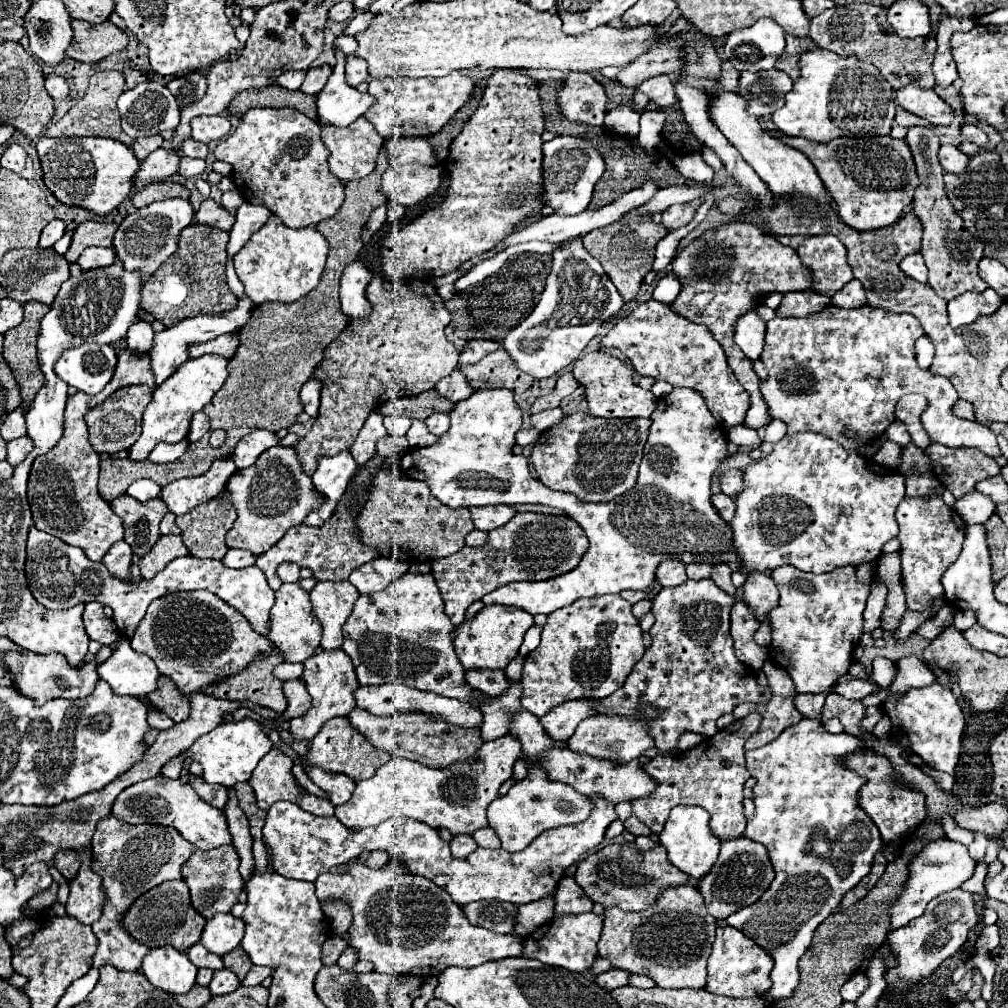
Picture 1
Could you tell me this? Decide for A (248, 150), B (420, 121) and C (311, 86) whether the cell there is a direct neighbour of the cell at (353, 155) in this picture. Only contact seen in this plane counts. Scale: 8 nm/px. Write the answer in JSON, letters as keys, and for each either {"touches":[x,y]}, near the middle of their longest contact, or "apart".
{"A":{"touches":[327,156]},"B":{"touches":[374,127]},"C":"apart"}

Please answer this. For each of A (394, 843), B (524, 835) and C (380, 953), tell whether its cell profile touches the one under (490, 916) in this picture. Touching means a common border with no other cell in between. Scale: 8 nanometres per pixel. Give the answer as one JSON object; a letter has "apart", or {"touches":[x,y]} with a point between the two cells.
{"A":{"touches":[491,898]},"B":"apart","C":{"touches":[482,926]}}

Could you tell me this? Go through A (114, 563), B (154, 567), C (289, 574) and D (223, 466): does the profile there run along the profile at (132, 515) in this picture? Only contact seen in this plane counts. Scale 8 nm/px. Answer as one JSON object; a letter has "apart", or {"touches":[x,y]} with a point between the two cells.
{"A":{"touches":[130,548]},"B":{"touches":[150,549]},"C":"apart","D":{"touches":[165,503]}}

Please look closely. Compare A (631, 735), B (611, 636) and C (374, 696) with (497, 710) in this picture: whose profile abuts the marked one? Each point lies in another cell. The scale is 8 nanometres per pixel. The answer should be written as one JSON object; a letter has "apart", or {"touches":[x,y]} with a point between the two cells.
{"A":"apart","B":{"touches":[521,694]},"C":{"touches":[482,716]}}

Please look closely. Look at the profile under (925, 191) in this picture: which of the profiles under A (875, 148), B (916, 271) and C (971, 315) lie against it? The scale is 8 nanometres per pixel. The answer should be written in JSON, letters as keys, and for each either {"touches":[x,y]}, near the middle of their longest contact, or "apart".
{"A":{"touches":[915,169]},"B":{"touches":[925,265]},"C":{"touches":[974,291]}}

